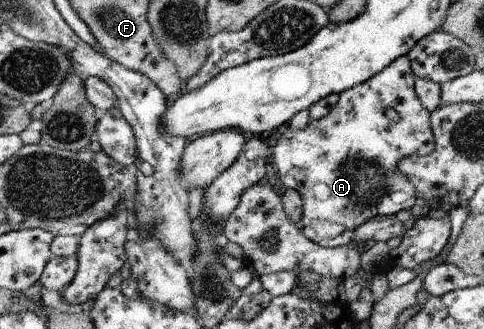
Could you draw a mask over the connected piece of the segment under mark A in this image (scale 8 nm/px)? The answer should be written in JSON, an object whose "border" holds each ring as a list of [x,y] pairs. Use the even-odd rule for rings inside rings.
{"border":[[[405,56],[398,57],[393,64],[389,64],[382,72],[379,72],[377,76],[373,76],[365,83],[356,85],[354,88],[348,89],[345,92],[339,94],[339,100],[333,109],[329,111],[325,117],[319,120],[312,120],[309,125],[301,131],[284,129],[282,137],[277,141],[277,145],[273,147],[274,156],[273,161],[277,165],[277,183],[282,189],[293,188],[299,192],[302,197],[302,228],[303,233],[306,234],[311,241],[314,241],[317,245],[325,246],[326,248],[334,248],[337,246],[345,246],[351,244],[354,237],[354,231],[358,227],[369,221],[371,218],[392,216],[401,209],[411,209],[415,203],[415,188],[404,175],[400,175],[397,171],[398,163],[404,157],[413,155],[426,156],[434,151],[437,147],[437,142],[434,138],[434,132],[430,124],[430,111],[424,108],[424,105],[419,101],[414,88],[415,75],[412,72],[409,58]]]}

